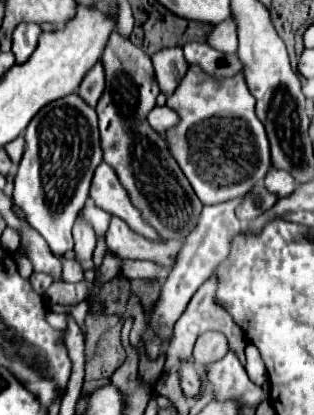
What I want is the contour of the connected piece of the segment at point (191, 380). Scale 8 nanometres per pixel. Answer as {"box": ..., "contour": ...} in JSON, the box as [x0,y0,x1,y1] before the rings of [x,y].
{"box":[181,362,203,398],"contour":[[[187,362],[181,368],[181,388],[183,388],[187,398],[197,398],[203,390],[203,382],[201,382],[201,378],[199,378],[199,374],[191,362]]]}

